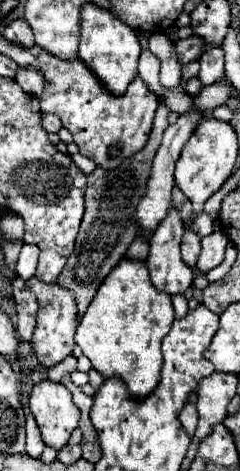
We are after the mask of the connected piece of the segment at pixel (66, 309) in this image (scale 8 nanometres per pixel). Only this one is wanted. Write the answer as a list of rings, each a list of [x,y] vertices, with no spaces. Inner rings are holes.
[[[36,278],[26,280],[26,288],[34,292],[34,296],[38,298],[40,310],[38,310],[38,320],[36,320],[36,330],[34,330],[34,338],[32,338],[32,348],[36,352],[36,358],[42,366],[50,368],[58,362],[62,362],[68,354],[72,354],[76,342],[74,342],[74,334],[78,328],[78,306],[74,302],[74,294],[70,294],[70,290],[62,290],[62,286],[54,284],[40,284]]]

